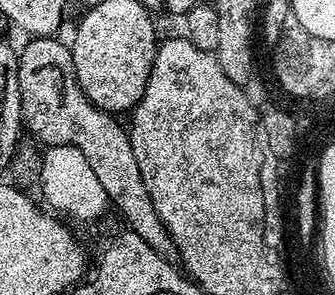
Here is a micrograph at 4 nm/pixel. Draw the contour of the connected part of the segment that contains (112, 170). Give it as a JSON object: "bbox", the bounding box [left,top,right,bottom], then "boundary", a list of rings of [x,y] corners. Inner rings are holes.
{"bbox":[19,37,177,260],"boundary":[[[31,37],[19,51],[19,78],[21,80],[21,109],[23,110],[23,126],[31,131],[47,147],[76,147],[85,153],[85,161],[89,161],[89,169],[101,181],[101,189],[105,189],[107,202],[123,214],[126,226],[147,242],[161,257],[174,260],[177,255],[175,239],[169,229],[161,221],[153,201],[149,197],[149,189],[145,189],[145,181],[141,177],[141,169],[137,169],[137,157],[133,157],[133,145],[126,126],[118,123],[116,116],[110,111],[103,111],[85,97],[81,85],[77,81],[77,73],[73,65],[70,46],[62,43],[59,37]]]}

